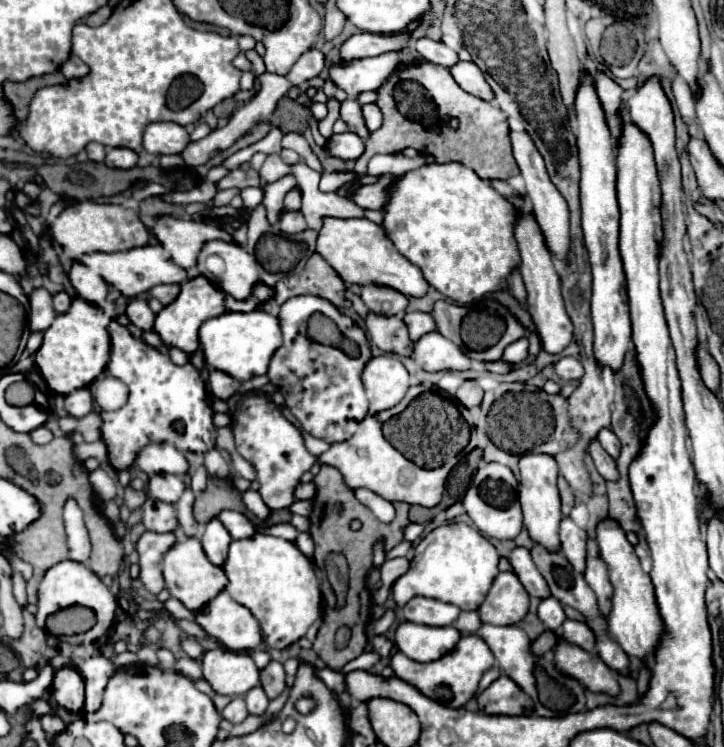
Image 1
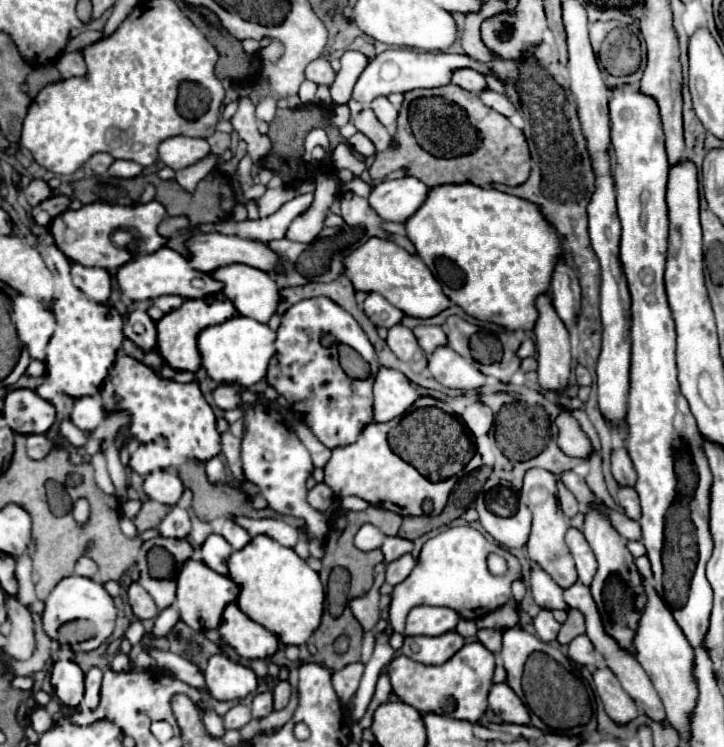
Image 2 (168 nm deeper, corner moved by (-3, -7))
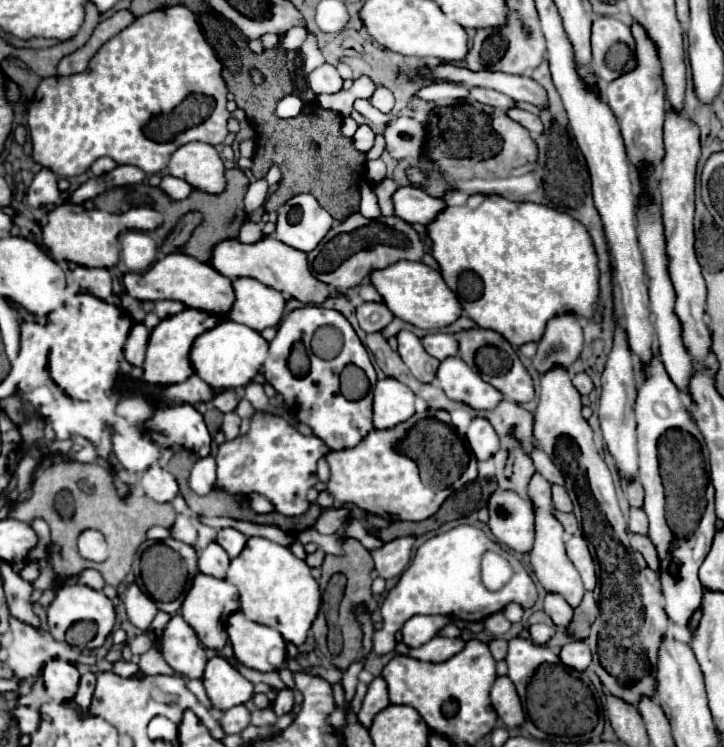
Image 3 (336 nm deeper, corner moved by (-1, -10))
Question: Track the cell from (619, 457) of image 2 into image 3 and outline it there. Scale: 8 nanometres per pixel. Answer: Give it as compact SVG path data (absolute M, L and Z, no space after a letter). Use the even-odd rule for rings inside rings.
M629 480L625 484L625 494L627 494L627 500L629 500L631 506L641 506L643 490L641 490L641 484L637 480Z

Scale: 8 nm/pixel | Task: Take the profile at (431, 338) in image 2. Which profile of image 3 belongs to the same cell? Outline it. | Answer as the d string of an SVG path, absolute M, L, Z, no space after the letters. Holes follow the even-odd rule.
M427 334L421 338L423 348L427 350L427 354L431 354L437 360L445 360L449 356L457 356L457 340L451 334Z

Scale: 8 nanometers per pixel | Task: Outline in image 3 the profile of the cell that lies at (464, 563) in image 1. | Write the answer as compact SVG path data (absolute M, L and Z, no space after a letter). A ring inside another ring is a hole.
M455 526L453 530L429 538L425 544L421 544L415 552L415 558L411 560L409 568L401 574L395 588L389 590L385 596L385 602L381 604L381 616L383 616L383 628L373 634L373 652L377 656L385 656L395 650L395 632L401 630L405 620L409 620L415 614L443 614L443 616L455 616L463 622L481 622L487 616L501 612L509 602L519 602L523 608L531 608L537 600L537 590L521 562L503 550L497 542L489 540L479 528L475 526ZM487 550L495 550L497 554L505 556L515 574L513 578L497 592L491 592L481 582L481 556Z

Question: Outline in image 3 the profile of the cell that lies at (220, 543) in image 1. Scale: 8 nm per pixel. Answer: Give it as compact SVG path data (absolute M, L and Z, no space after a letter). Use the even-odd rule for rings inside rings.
M211 542L199 556L199 572L215 578L225 578L229 562L231 558L227 556L227 552L217 542Z

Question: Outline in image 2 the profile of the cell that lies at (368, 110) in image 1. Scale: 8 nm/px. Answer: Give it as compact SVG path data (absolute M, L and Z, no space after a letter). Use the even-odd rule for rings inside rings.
M381 95L379 99L373 99L373 103L371 103L371 109L375 111L375 115L377 115L377 119L385 125L385 127L389 127L389 129L393 129L395 127L395 119L397 119L397 109L393 107L393 103L385 97L385 95Z

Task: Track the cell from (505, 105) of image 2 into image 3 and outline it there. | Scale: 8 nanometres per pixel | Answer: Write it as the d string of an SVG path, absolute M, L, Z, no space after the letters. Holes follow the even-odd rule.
M509 108L507 110L507 116L515 122L519 122L523 128L527 128L529 132L533 134L541 134L541 120L531 114L531 112L525 112L525 110L519 110L519 108Z

